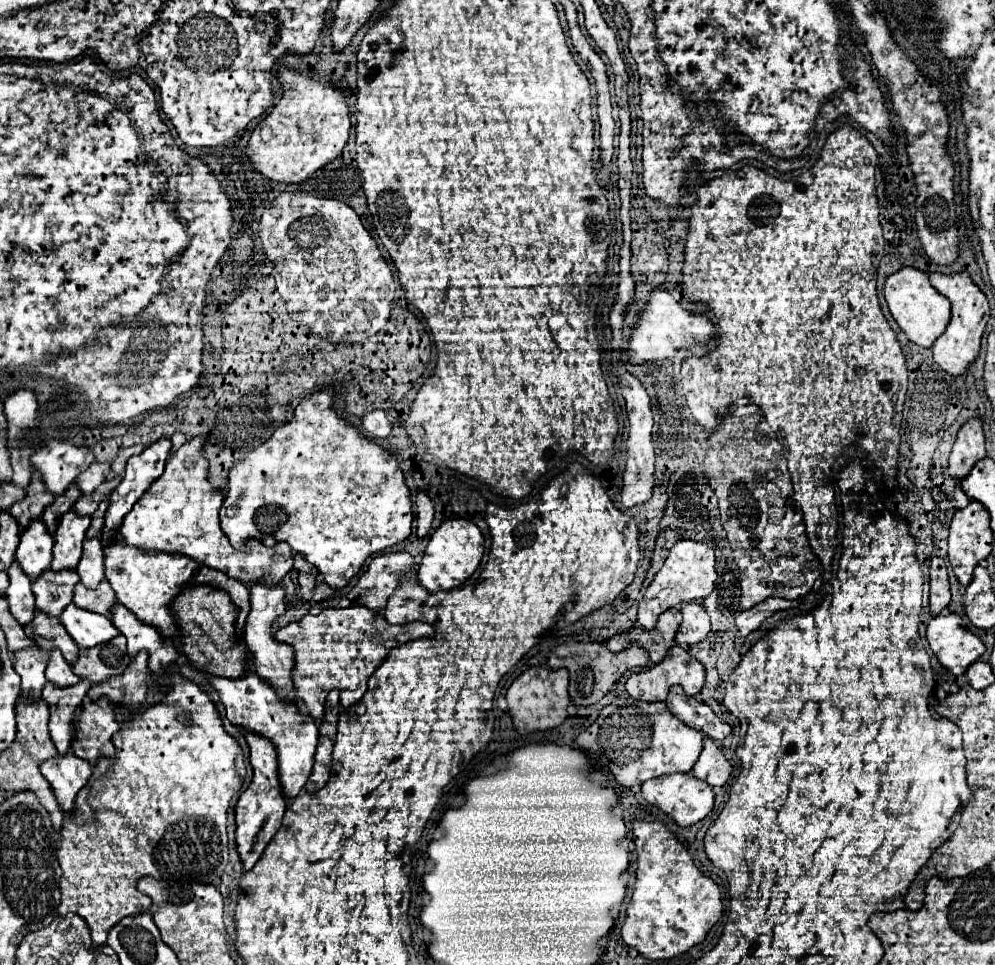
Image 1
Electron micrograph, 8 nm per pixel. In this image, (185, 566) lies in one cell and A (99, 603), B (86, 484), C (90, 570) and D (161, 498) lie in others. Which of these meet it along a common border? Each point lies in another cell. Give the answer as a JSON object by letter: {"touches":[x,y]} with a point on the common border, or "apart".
{"A":{"touches":[113,590]},"B":"apart","C":{"touches":[103,563]},"D":{"touches":[185,556]}}

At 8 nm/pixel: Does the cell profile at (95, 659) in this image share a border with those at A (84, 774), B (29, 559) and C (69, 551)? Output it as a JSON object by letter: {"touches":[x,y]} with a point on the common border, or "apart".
{"A":"apart","B":"apart","C":"apart"}

